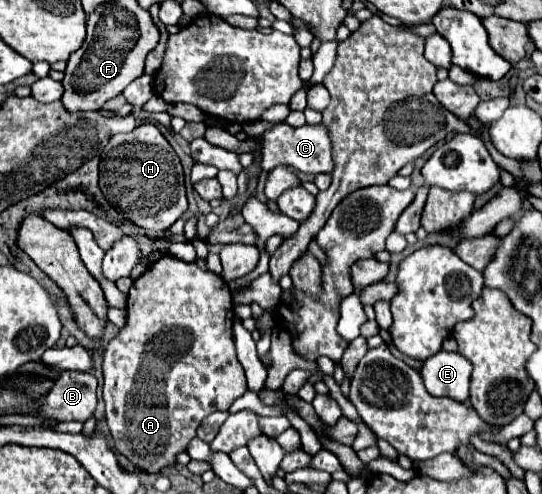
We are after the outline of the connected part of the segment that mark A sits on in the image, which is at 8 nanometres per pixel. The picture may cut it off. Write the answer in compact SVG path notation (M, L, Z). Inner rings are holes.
M162 256L156 264L152 264L130 288L128 292L128 320L126 326L120 330L120 334L108 344L106 352L104 352L104 402L106 402L106 422L112 434L112 444L114 448L126 456L134 466L138 466L142 472L146 474L160 474L162 468L166 466L174 466L176 464L176 456L180 452L186 450L188 442L196 436L196 428L200 426L200 422L216 412L216 410L228 410L230 404L242 396L246 392L246 374L242 364L238 362L236 356L236 346L234 346L234 336L232 336L232 322L234 322L234 304L232 304L232 292L230 286L222 280L222 276L210 272L210 270L202 270L198 268L194 262L186 264L174 256Z

